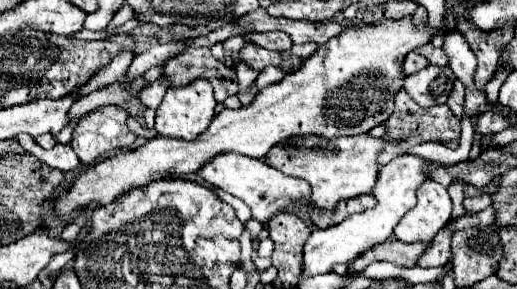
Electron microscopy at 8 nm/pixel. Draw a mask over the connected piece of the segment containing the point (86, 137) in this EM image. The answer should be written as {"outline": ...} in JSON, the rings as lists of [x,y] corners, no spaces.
{"outline":[[[99,106],[87,112],[77,122],[71,140],[71,148],[81,164],[91,166],[105,152],[131,148],[137,136],[129,132],[125,120],[127,112],[121,106]]]}

